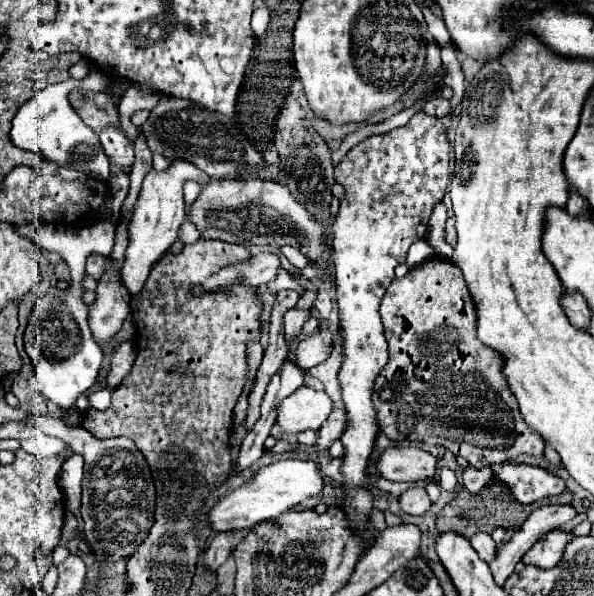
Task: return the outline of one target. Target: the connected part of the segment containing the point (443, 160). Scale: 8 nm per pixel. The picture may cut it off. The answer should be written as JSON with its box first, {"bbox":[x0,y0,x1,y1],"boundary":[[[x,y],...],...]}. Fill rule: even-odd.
{"bbox":[332,112,450,530],"boundary":[[[418,112],[410,118],[410,122],[402,128],[394,128],[388,134],[382,136],[370,136],[348,150],[348,154],[342,158],[342,162],[334,168],[336,182],[344,186],[344,196],[340,200],[340,210],[334,218],[334,236],[332,236],[332,262],[336,268],[336,294],[338,294],[338,308],[340,308],[340,334],[344,338],[344,360],[340,368],[340,388],[342,398],[348,410],[348,428],[342,434],[342,444],[346,448],[346,456],[342,460],[342,474],[346,478],[344,490],[344,514],[352,528],[364,530],[368,524],[368,512],[372,508],[372,494],[364,488],[366,486],[366,466],[368,456],[372,452],[378,424],[376,424],[376,412],[372,406],[372,386],[380,370],[388,362],[388,344],[384,338],[384,328],[380,322],[378,306],[380,300],[394,280],[394,268],[398,264],[406,262],[408,248],[426,236],[428,218],[434,210],[434,204],[438,204],[444,198],[446,186],[450,182],[450,144],[446,138],[444,124],[428,116],[424,112]]]}

